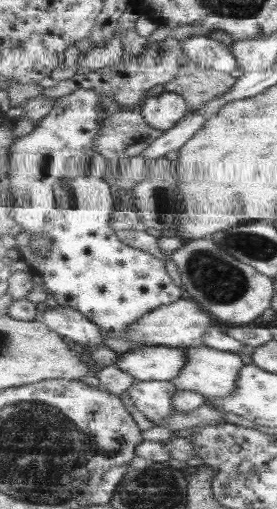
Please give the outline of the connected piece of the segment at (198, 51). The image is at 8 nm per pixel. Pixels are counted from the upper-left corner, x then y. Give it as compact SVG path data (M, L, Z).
M193 35L181 40L181 48L185 50L191 64L217 72L239 74L239 64L231 52L231 45L225 46L215 39L209 39L208 35Z

